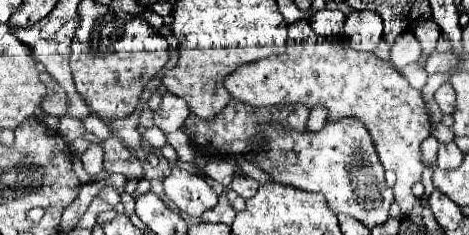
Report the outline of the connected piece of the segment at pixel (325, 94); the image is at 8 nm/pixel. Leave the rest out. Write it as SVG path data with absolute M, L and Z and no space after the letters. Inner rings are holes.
M301 21L289 25L289 41L283 55L239 67L225 79L225 89L231 97L251 107L301 103L313 109L315 105L325 105L329 121L341 121L345 117L361 121L371 133L381 165L397 173L397 189L393 189L395 201L405 215L411 213L417 201L411 187L421 181L423 173L419 147L431 135L431 123L427 121L421 93L375 53L355 51L343 41L317 35L309 23Z

